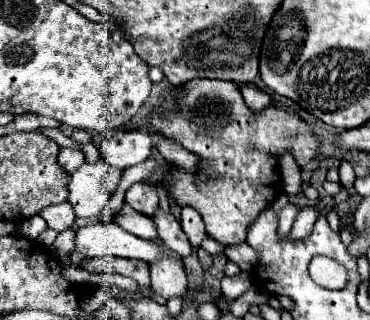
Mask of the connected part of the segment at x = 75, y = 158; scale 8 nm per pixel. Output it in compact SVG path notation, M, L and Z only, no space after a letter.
M61 148L59 156L57 156L61 168L65 168L67 172L77 170L81 164L85 164L85 156L79 148Z

